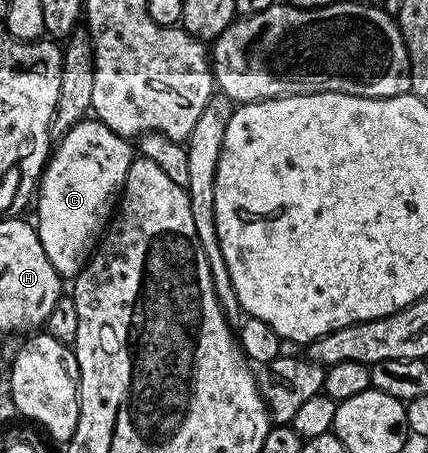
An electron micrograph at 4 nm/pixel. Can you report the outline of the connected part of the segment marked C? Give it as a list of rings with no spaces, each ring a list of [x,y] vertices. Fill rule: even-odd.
[[[85,120],[59,137],[40,176],[38,193],[34,198],[36,218],[34,225],[42,248],[62,276],[75,276],[84,269],[92,257],[110,219],[118,205],[121,189],[126,180],[126,172],[134,157],[129,139],[114,133],[106,124],[98,120]]]

